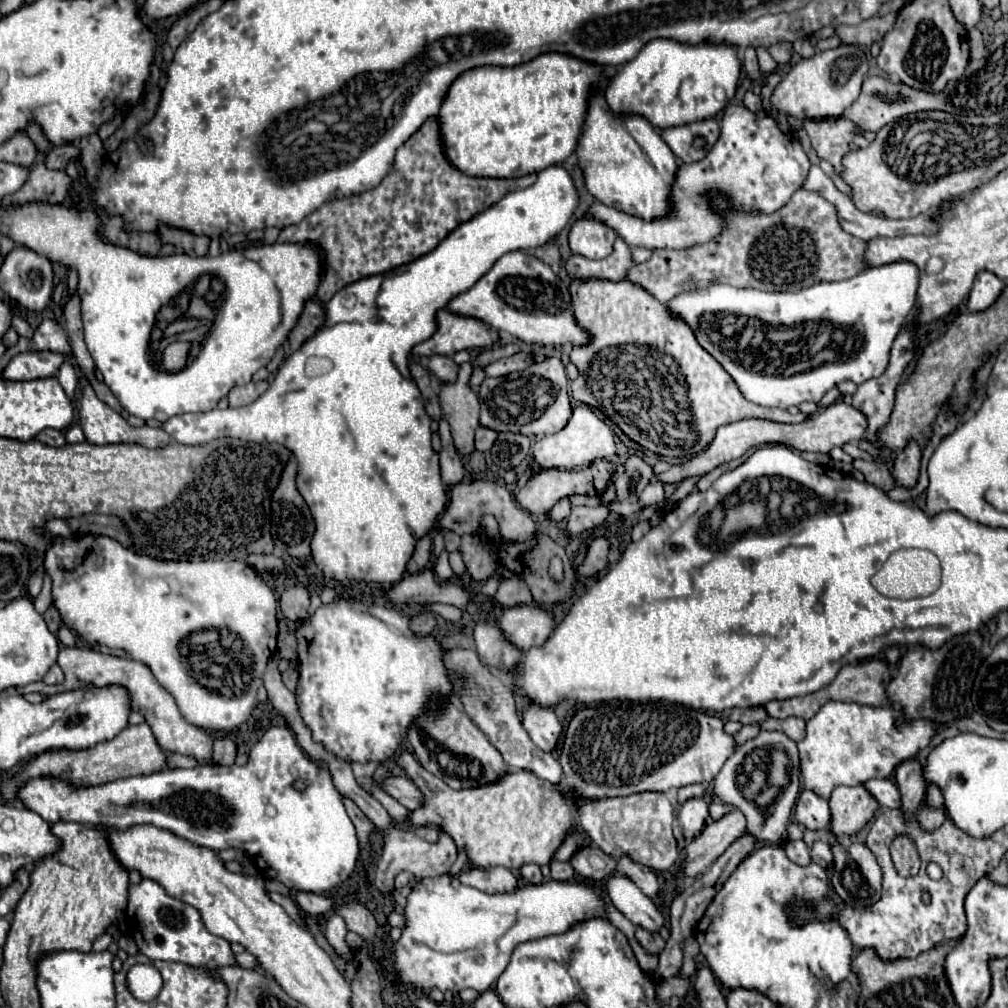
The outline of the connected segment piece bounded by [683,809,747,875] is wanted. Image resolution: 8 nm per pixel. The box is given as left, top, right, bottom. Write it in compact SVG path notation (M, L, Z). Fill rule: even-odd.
M731 809L721 819L705 825L701 835L697 835L687 845L687 861L683 863L683 875L705 873L725 851L739 833L747 833L745 815Z

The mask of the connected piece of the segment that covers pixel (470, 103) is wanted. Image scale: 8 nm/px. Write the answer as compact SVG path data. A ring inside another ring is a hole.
M543 53L517 67L475 67L475 69L463 71L451 83L451 89L447 91L447 97L443 99L443 105L437 113L439 121L443 121L443 149L447 149L447 157L451 157L451 161L455 161L455 165L459 165L463 173L471 173L471 177L523 177L523 173L533 173L533 171L539 173L555 163L565 161L575 151L579 135L581 135L581 127L585 121L585 113L587 113L589 93L593 87L601 85L601 79L603 79L603 69L599 65L591 65L571 55L561 55L561 53Z

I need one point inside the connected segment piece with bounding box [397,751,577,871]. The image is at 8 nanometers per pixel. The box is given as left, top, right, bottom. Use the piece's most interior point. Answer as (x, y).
(520, 819)

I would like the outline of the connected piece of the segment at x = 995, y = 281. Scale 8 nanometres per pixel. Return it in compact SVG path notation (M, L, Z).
M981 271L977 275L977 279L975 279L975 283L973 283L971 293L969 293L967 309L969 311L983 311L983 309L987 309L999 297L1003 287L1005 287L1005 283L999 277L995 277L989 271Z

